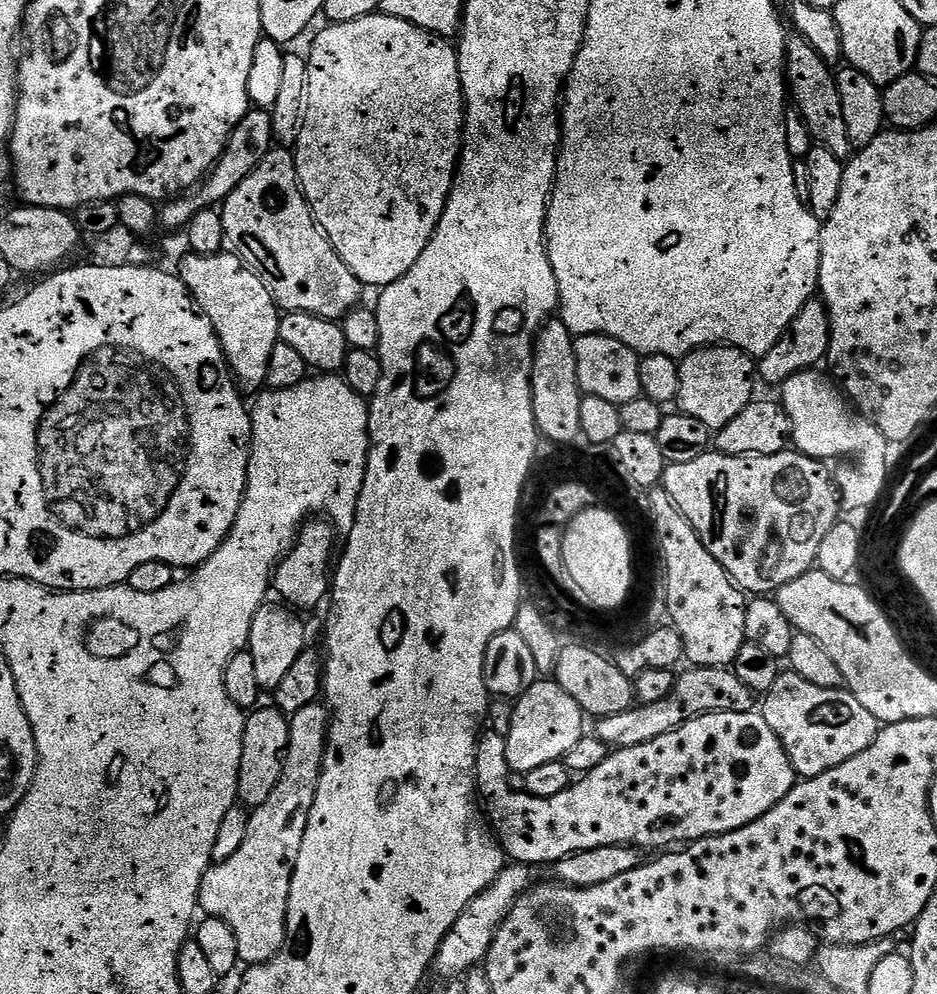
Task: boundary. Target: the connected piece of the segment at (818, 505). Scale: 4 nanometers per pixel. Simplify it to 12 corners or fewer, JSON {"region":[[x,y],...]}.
{"region":[[795,450],[670,464],[662,487],[745,594],[817,567],[834,476]]}

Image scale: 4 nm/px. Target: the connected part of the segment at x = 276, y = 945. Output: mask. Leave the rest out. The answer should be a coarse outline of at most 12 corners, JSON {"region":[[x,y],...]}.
{"region":[[329,713],[290,716],[278,786],[198,908],[245,965],[284,950],[292,871],[314,806]]}

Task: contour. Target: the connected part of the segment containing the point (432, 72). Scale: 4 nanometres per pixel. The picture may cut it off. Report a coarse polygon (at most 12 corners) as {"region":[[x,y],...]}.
{"region":[[329,23],[294,146],[361,285],[418,262],[460,163],[447,39]]}

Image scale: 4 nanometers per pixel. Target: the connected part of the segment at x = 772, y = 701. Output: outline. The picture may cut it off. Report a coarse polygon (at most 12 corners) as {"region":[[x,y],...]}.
{"region":[[791,670],[762,696],[797,777],[876,740],[878,721],[844,688]]}

